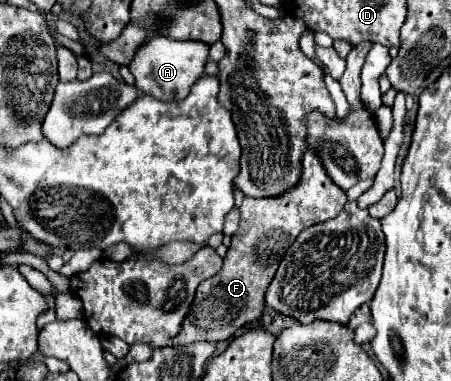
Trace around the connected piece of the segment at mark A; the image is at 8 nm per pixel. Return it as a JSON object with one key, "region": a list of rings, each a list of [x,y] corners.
{"region":[[[153,35],[135,53],[129,63],[129,71],[135,77],[135,85],[143,95],[151,95],[161,101],[181,101],[187,97],[191,85],[203,75],[209,55],[209,45],[201,41],[175,41]]]}

